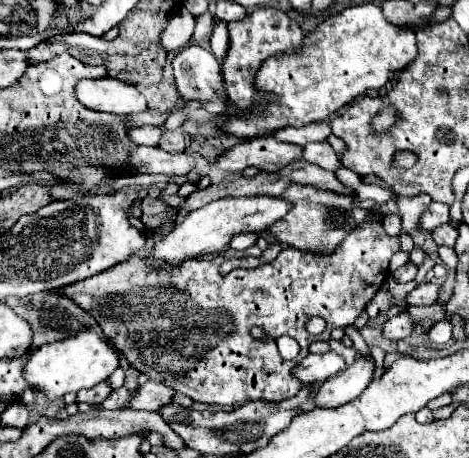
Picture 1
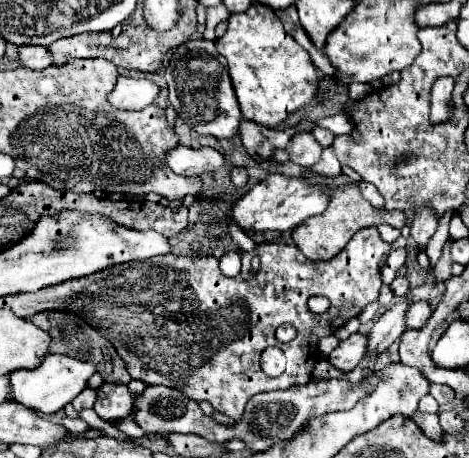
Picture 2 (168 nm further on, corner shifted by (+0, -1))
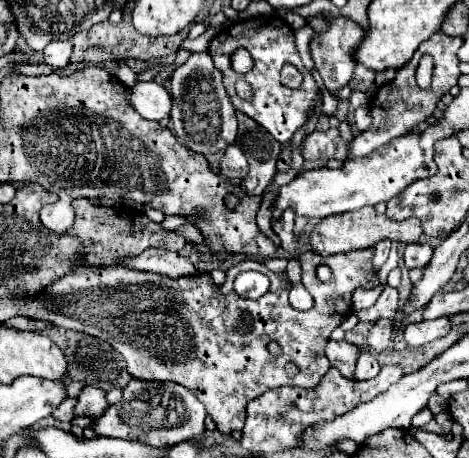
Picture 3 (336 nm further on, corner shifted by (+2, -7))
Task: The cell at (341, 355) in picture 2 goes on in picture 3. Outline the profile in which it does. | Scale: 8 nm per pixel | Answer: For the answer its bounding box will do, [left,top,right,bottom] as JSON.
[361,320,393,352]

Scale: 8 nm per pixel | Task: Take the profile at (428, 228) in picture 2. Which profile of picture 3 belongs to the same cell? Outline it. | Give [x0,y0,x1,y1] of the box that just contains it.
[403,242,433,270]

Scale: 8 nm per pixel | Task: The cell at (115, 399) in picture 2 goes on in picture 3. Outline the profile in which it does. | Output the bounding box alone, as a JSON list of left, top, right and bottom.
[75,386,109,418]

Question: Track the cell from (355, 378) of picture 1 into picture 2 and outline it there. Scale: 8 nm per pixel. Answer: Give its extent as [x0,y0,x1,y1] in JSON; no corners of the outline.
[367,300,409,356]

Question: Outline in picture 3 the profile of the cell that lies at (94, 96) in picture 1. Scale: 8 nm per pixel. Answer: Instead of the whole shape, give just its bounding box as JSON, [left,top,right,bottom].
[129,80,171,122]

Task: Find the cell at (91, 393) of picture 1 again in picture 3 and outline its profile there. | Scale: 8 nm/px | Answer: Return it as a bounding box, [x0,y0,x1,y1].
[53,398,77,422]

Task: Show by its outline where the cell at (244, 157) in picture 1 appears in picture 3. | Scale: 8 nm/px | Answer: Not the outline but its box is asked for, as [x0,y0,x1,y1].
[303,128,347,162]

